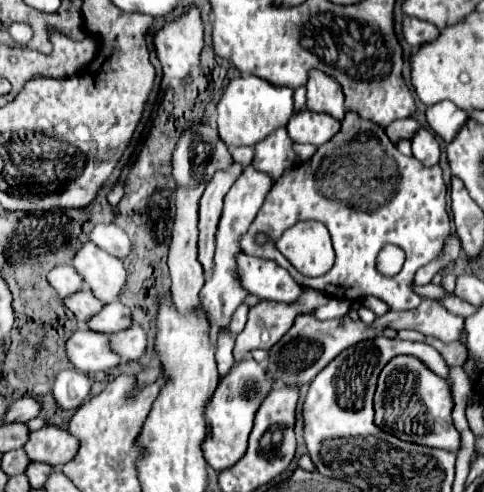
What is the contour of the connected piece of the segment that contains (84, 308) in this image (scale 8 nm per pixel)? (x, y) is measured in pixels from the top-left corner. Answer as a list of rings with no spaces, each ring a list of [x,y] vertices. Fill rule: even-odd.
[[[83,288],[81,292],[65,298],[63,302],[65,302],[65,306],[77,316],[77,320],[79,320],[81,324],[85,324],[91,316],[95,316],[95,314],[101,312],[101,308],[103,308],[101,300],[97,300],[89,288]]]

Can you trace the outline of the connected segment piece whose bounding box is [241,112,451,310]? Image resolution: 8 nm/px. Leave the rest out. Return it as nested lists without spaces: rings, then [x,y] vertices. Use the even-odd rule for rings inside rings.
[[[347,112],[339,136],[335,136],[331,142],[319,146],[311,160],[301,162],[295,170],[287,172],[273,186],[273,190],[267,194],[265,204],[261,206],[257,218],[253,220],[249,232],[243,236],[241,246],[243,246],[245,254],[271,258],[271,260],[279,262],[283,268],[287,268],[291,272],[291,276],[299,284],[313,288],[313,290],[319,290],[319,292],[327,292],[327,296],[345,298],[345,300],[351,300],[351,302],[363,300],[365,296],[375,296],[375,298],[383,300],[389,306],[389,310],[413,310],[423,302],[423,298],[413,292],[415,272],[421,266],[441,258],[443,252],[445,252],[445,242],[451,236],[446,210],[447,186],[443,182],[443,172],[441,172],[439,166],[425,168],[423,164],[419,164],[419,160],[401,156],[395,146],[379,150],[379,148],[373,146],[373,140],[379,140],[379,138],[373,138],[373,124],[369,120],[363,120],[355,112]],[[307,218],[315,218],[315,220],[319,220],[327,226],[331,240],[333,240],[335,254],[337,254],[333,268],[319,278],[307,278],[301,272],[297,272],[293,268],[293,264],[275,246],[279,236],[291,224],[297,224],[297,222],[307,220]],[[257,234],[265,234],[267,242],[257,244],[255,242]],[[387,244],[399,246],[407,256],[401,272],[395,274],[395,276],[383,276],[377,270],[377,254]]]

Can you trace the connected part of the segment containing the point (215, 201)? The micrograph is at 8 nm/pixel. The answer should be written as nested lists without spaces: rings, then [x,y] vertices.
[[[233,162],[231,168],[223,172],[215,172],[215,178],[211,178],[211,184],[207,184],[201,202],[199,202],[199,262],[205,270],[205,278],[213,272],[213,254],[215,254],[215,232],[217,222],[221,218],[223,210],[223,198],[227,190],[233,186],[233,182],[239,178],[243,166]]]

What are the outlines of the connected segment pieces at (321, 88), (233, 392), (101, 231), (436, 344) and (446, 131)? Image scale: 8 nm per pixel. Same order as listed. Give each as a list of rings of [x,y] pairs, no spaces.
[[[311,70],[307,82],[307,108],[313,112],[325,112],[337,120],[343,120],[345,106],[343,106],[343,92],[337,80],[327,76],[325,72]]]
[[[245,358],[243,362],[235,364],[231,372],[219,382],[209,406],[207,406],[207,422],[211,426],[211,432],[203,444],[205,460],[211,468],[227,470],[233,464],[237,464],[247,450],[247,440],[253,428],[255,412],[259,410],[259,404],[265,400],[267,392],[271,392],[273,384],[267,372],[263,372],[263,366],[255,362],[253,358]]]
[[[97,224],[91,230],[89,238],[101,250],[105,250],[111,256],[117,256],[117,258],[127,258],[133,252],[131,238],[117,224]]]
[[[423,336],[421,340],[427,342],[427,344],[431,344],[431,346],[445,358],[445,362],[447,362],[449,368],[453,368],[453,366],[463,366],[465,360],[467,360],[467,348],[465,348],[461,342],[457,342],[457,344],[443,344],[441,340],[429,338],[429,336]]]
[[[443,100],[443,102],[427,108],[427,122],[429,122],[431,130],[435,134],[439,134],[445,144],[449,144],[459,134],[459,128],[467,122],[467,112],[457,108],[455,104]]]

